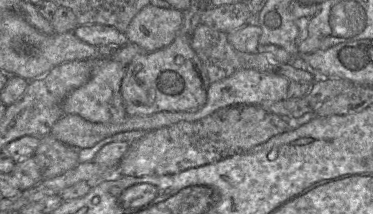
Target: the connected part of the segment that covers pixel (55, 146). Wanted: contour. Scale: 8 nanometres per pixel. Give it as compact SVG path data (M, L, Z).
M49 133L40 138L34 158L44 181L76 167L79 164L79 149L64 144Z

